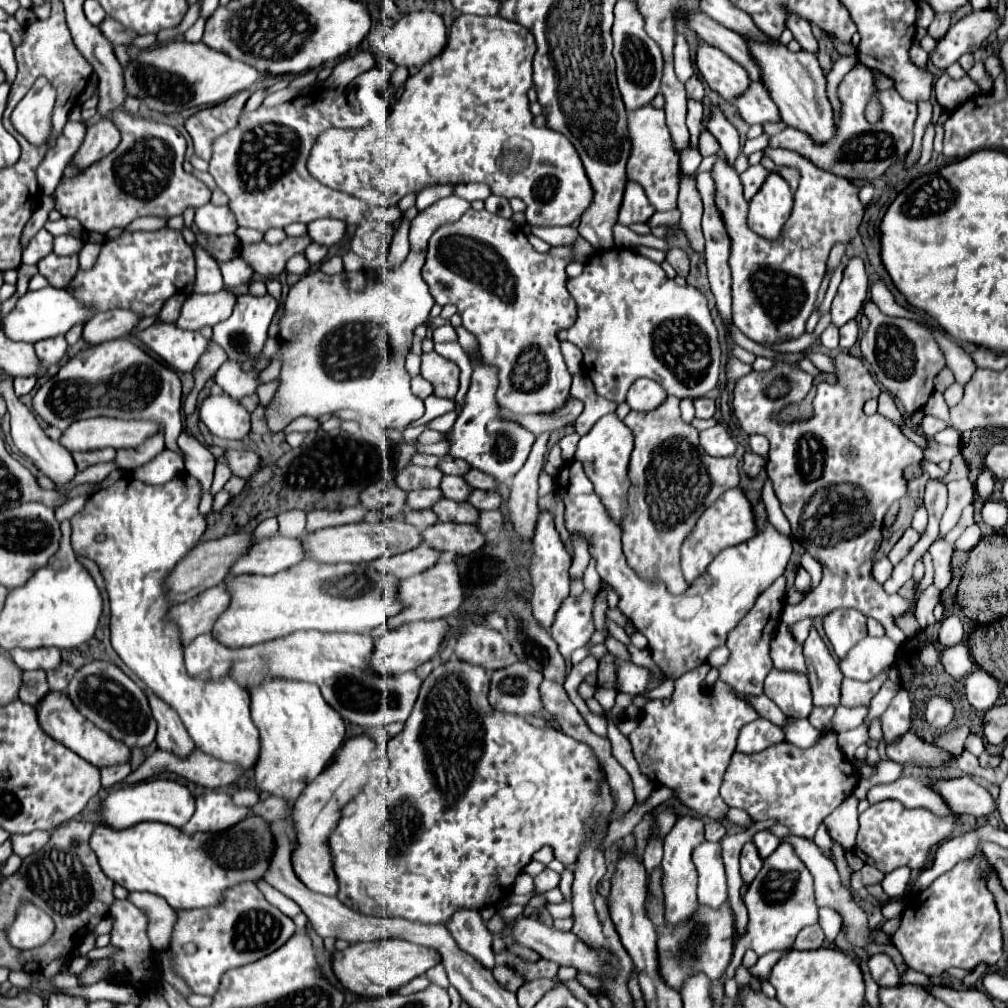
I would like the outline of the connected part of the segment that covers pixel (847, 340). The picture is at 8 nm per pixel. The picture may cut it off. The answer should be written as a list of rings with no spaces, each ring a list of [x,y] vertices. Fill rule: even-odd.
[[[853,319],[853,321],[845,323],[845,325],[839,329],[839,333],[841,333],[841,343],[839,343],[841,351],[849,351],[849,349],[857,343],[857,333],[859,333],[857,321]]]

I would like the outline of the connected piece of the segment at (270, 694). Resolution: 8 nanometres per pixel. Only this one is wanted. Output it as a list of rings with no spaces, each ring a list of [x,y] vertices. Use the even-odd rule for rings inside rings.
[[[267,679],[251,693],[251,717],[261,733],[261,755],[255,765],[259,791],[295,801],[335,755],[345,739],[345,721],[325,703],[313,683]]]

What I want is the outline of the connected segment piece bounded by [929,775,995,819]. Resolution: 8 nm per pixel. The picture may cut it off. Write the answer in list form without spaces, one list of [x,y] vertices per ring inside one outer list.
[[[967,775],[959,779],[947,779],[947,781],[929,779],[929,783],[933,783],[933,787],[941,791],[941,795],[945,795],[949,807],[957,815],[971,815],[979,819],[995,813],[995,801],[991,793]]]

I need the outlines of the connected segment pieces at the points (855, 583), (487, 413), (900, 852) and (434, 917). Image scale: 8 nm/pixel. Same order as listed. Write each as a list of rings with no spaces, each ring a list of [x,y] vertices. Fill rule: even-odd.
[[[839,353],[839,355],[835,355],[833,365],[835,365],[835,377],[837,377],[837,381],[835,381],[835,383],[821,381],[821,383],[817,385],[817,395],[815,395],[815,399],[813,399],[813,413],[815,413],[815,415],[813,415],[813,419],[809,419],[809,421],[799,421],[799,423],[777,423],[777,421],[771,419],[773,413],[775,413],[777,409],[781,409],[781,405],[801,401],[801,399],[809,393],[809,389],[811,389],[811,385],[813,385],[813,383],[809,381],[809,373],[801,371],[797,363],[793,363],[793,365],[787,365],[787,363],[775,363],[775,367],[773,367],[771,371],[763,371],[763,373],[753,371],[753,373],[741,377],[741,379],[737,381],[735,391],[733,391],[733,407],[735,407],[735,415],[737,415],[737,419],[739,419],[741,427],[743,427],[743,431],[749,433],[749,435],[753,435],[753,433],[765,435],[765,437],[769,439],[769,443],[771,443],[769,463],[767,463],[767,475],[769,475],[769,479],[773,479],[775,493],[777,493],[777,497],[779,497],[779,501],[781,501],[781,509],[783,509],[783,513],[787,515],[787,519],[789,519],[789,523],[791,523],[791,531],[793,531],[795,539],[799,539],[799,543],[807,549],[807,553],[809,553],[811,557],[815,557],[815,559],[821,563],[821,567],[823,567],[823,579],[821,579],[821,583],[819,583],[819,585],[817,585],[817,587],[815,587],[815,589],[813,589],[813,591],[811,591],[801,603],[797,603],[797,605],[785,604],[781,611],[780,618],[783,623],[793,625],[797,623],[799,619],[805,619],[805,617],[823,617],[823,615],[827,615],[829,611],[835,611],[835,609],[841,609],[841,607],[849,607],[849,609],[857,609],[857,611],[861,611],[865,617],[873,617],[873,619],[877,619],[877,621],[885,627],[885,635],[887,635],[889,639],[893,639],[893,641],[905,641],[905,633],[897,627],[895,621],[897,621],[897,617],[901,617],[901,615],[905,615],[905,613],[909,613],[909,611],[915,613],[915,593],[917,593],[919,583],[925,573],[923,563],[921,563],[921,559],[919,559],[914,566],[913,579],[915,579],[917,583],[915,583],[915,589],[913,589],[913,599],[899,597],[897,593],[895,593],[895,595],[885,593],[883,587],[873,579],[873,575],[871,575],[871,565],[873,565],[873,557],[875,557],[875,553],[877,553],[877,549],[879,549],[879,545],[881,545],[881,539],[883,539],[883,535],[881,535],[881,529],[883,529],[883,517],[885,517],[889,505],[891,505],[893,501],[901,499],[901,497],[905,495],[905,491],[907,491],[907,481],[905,481],[905,477],[903,477],[903,469],[905,469],[907,465],[911,465],[911,463],[919,463],[919,461],[923,459],[923,451],[921,451],[915,443],[911,443],[911,441],[909,441],[909,439],[897,429],[897,425],[891,423],[889,419],[885,419],[885,417],[881,417],[881,415],[867,417],[867,415],[863,413],[863,405],[865,405],[865,401],[867,401],[869,397],[879,397],[881,389],[879,389],[877,381],[871,377],[871,373],[867,371],[867,367],[863,365],[861,359],[857,359],[857,357],[849,355],[849,353]],[[777,377],[785,377],[785,379],[789,381],[789,393],[783,395],[779,401],[771,401],[771,399],[765,395],[765,389],[771,387],[773,381],[775,381]]]
[[[481,357],[473,363],[473,377],[471,387],[465,397],[465,405],[461,415],[455,421],[453,431],[449,433],[451,441],[451,457],[465,459],[473,469],[479,469],[491,475],[497,483],[503,483],[525,465],[535,435],[527,429],[507,421],[501,417],[497,407],[497,399],[493,399],[493,391],[497,389],[497,369],[495,367],[481,367]]]
[[[881,801],[871,805],[859,815],[859,833],[855,843],[855,855],[863,863],[877,867],[883,873],[889,873],[897,867],[927,869],[931,867],[929,851],[941,839],[945,839],[955,829],[957,817],[937,819],[931,811],[925,809],[907,809],[899,801]]]
[[[451,657],[447,663],[437,665],[431,671],[431,675],[421,683],[419,697],[415,701],[413,713],[405,721],[405,729],[399,735],[395,735],[387,745],[387,757],[391,761],[391,767],[387,771],[387,797],[389,803],[393,805],[377,805],[377,807],[361,805],[351,817],[343,817],[337,829],[329,837],[333,865],[339,881],[337,899],[345,903],[349,909],[359,909],[365,915],[371,915],[373,909],[385,909],[385,913],[391,917],[407,917],[409,921],[419,921],[419,923],[445,923],[459,907],[479,911],[485,905],[497,903],[503,895],[509,893],[511,883],[521,873],[521,869],[531,861],[533,853],[545,845],[553,849],[557,861],[561,861],[565,867],[571,865],[583,841],[585,819],[589,815],[601,815],[609,819],[613,811],[613,799],[609,795],[609,785],[605,783],[605,775],[599,771],[599,761],[593,749],[585,747],[585,743],[577,743],[575,739],[569,739],[557,729],[539,729],[527,723],[525,719],[519,719],[517,715],[495,711],[487,701],[487,693],[489,693],[489,671],[485,667],[471,665],[455,657]]]

